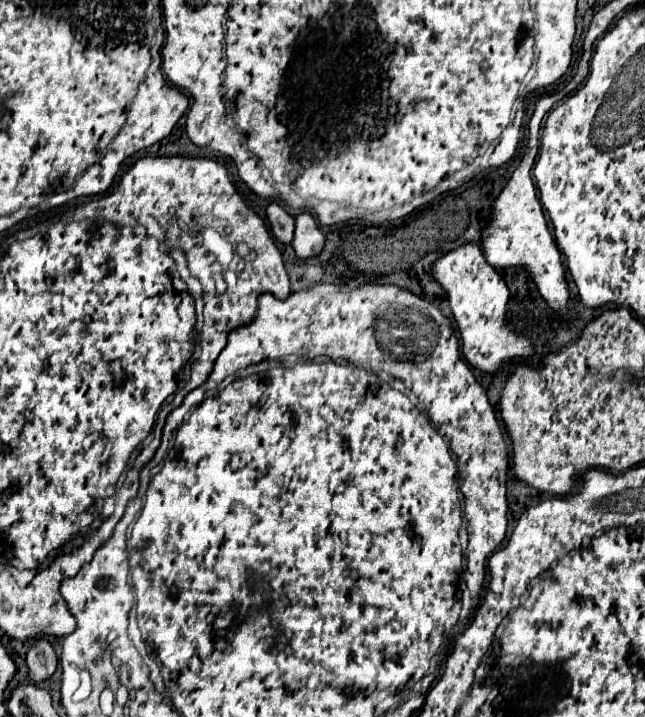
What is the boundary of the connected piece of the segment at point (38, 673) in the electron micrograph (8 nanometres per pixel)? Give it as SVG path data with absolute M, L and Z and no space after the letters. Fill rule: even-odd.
M40 637L40 639L30 641L28 653L26 653L26 663L30 669L30 677L36 681L44 681L56 671L58 657L56 657L54 647L44 637Z

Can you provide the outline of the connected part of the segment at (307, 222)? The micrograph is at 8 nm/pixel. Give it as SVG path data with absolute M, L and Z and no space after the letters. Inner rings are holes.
M308 211L296 215L296 231L294 231L292 247L298 257L306 259L318 255L322 251L324 241L326 241L324 231L318 227L316 219Z

